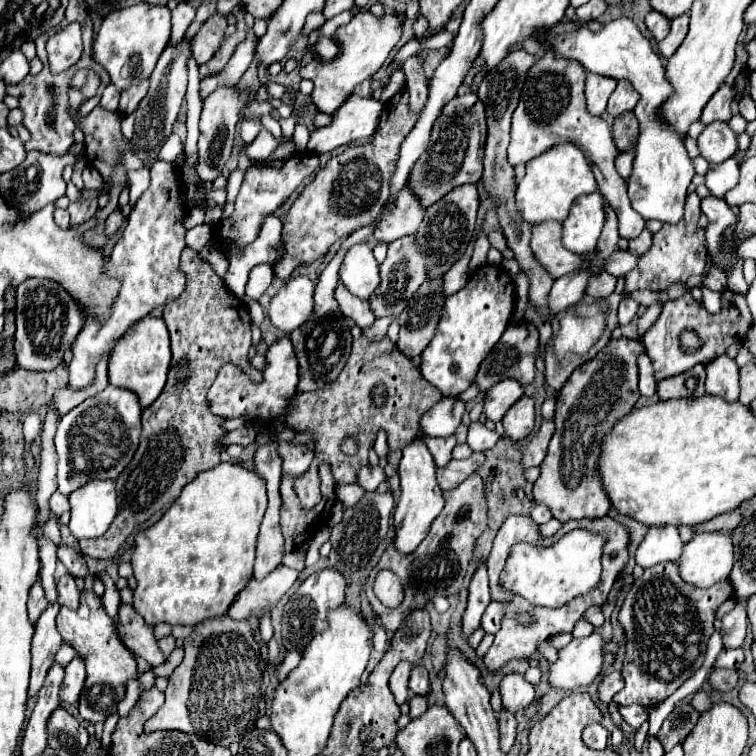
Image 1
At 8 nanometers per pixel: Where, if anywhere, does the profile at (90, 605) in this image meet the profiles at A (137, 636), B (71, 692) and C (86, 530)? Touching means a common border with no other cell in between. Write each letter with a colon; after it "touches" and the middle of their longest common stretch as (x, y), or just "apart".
A: touches (122, 641)
B: touches (84, 678)
C: apart

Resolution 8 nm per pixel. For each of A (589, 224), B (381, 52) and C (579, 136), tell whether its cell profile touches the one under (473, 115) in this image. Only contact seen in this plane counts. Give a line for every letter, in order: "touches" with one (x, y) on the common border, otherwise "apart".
A: apart
B: apart
C: apart

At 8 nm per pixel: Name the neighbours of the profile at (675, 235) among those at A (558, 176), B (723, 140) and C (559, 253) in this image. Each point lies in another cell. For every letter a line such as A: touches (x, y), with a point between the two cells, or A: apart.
A: apart
B: apart
C: apart

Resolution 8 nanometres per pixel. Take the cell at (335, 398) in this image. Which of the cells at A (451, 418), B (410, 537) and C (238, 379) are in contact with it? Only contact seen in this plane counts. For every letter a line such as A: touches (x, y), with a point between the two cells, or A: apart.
A: touches (424, 413)
B: touches (410, 442)
C: touches (289, 402)

